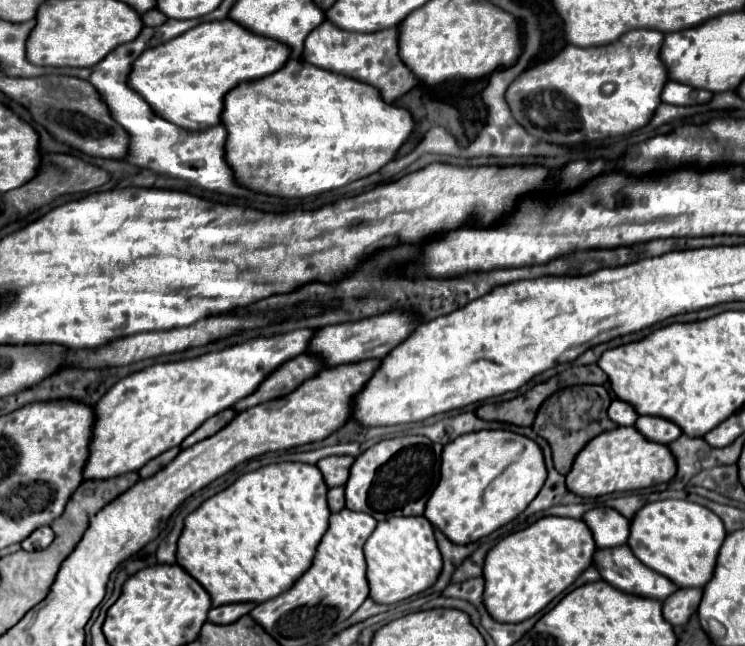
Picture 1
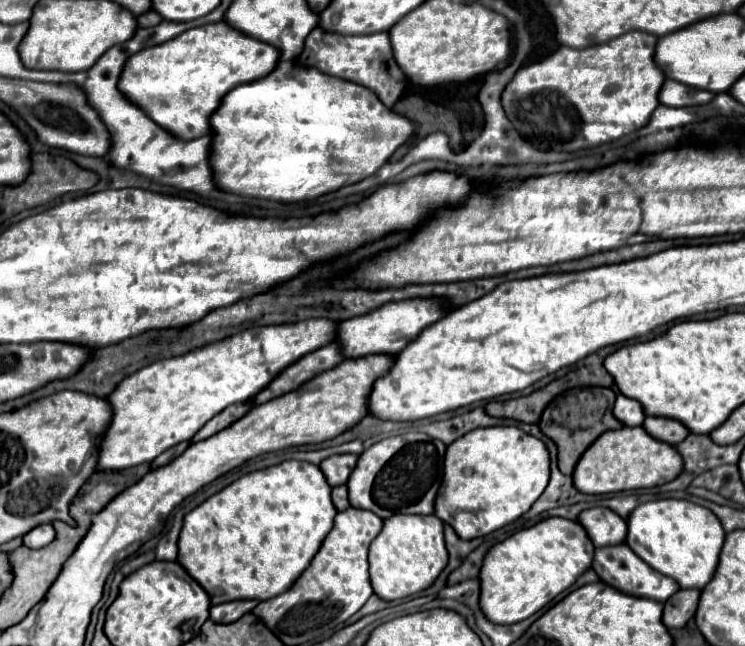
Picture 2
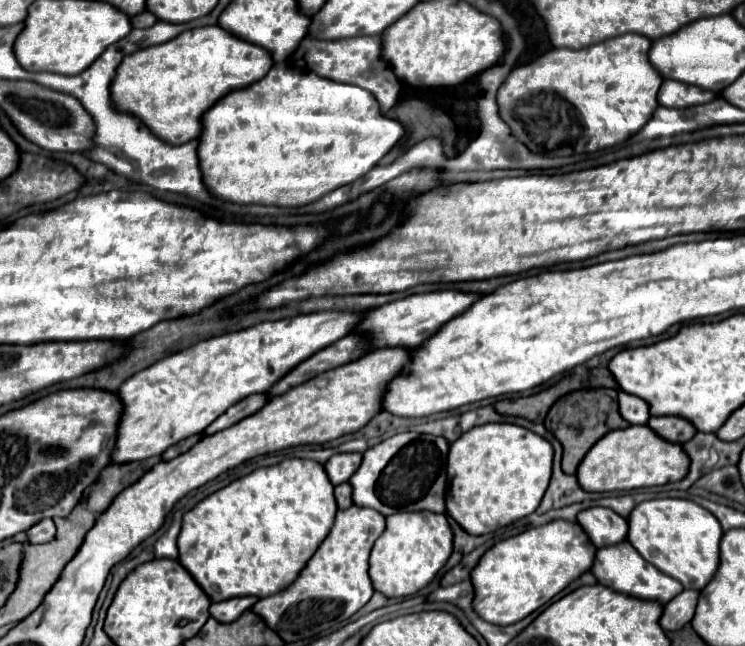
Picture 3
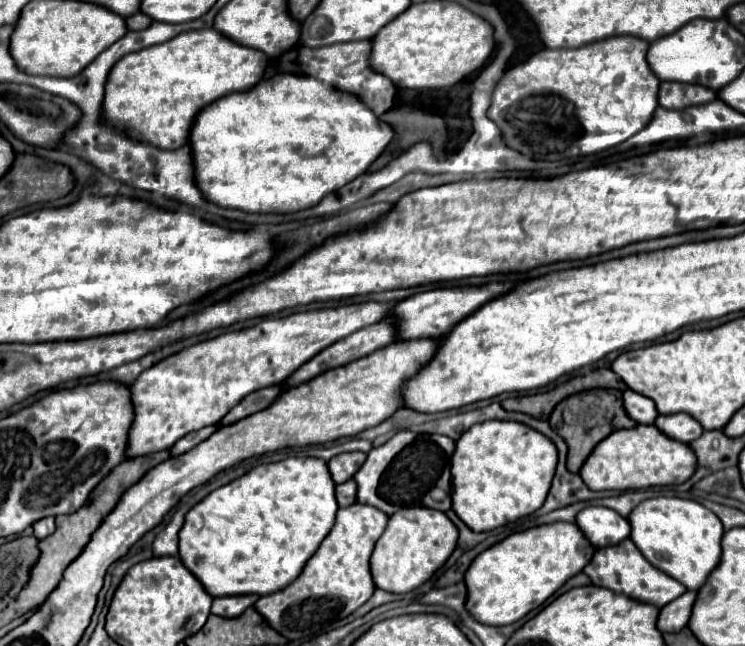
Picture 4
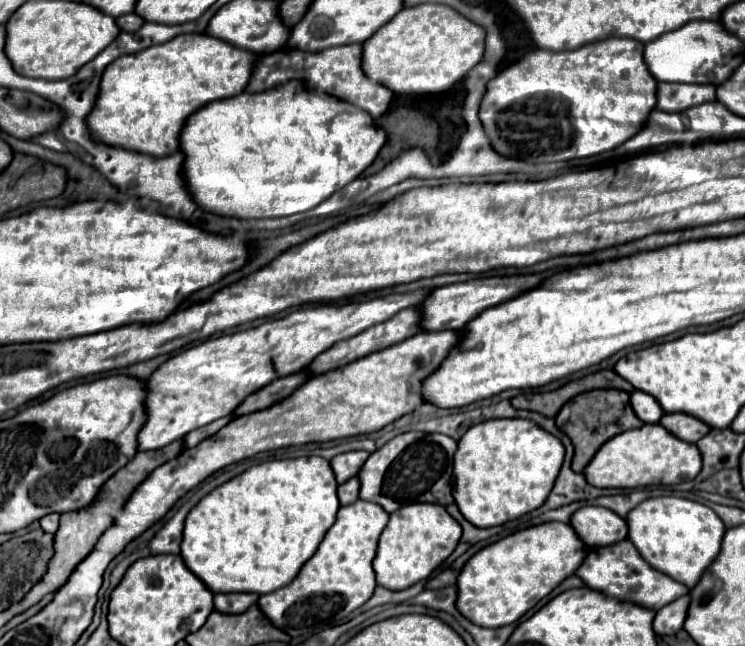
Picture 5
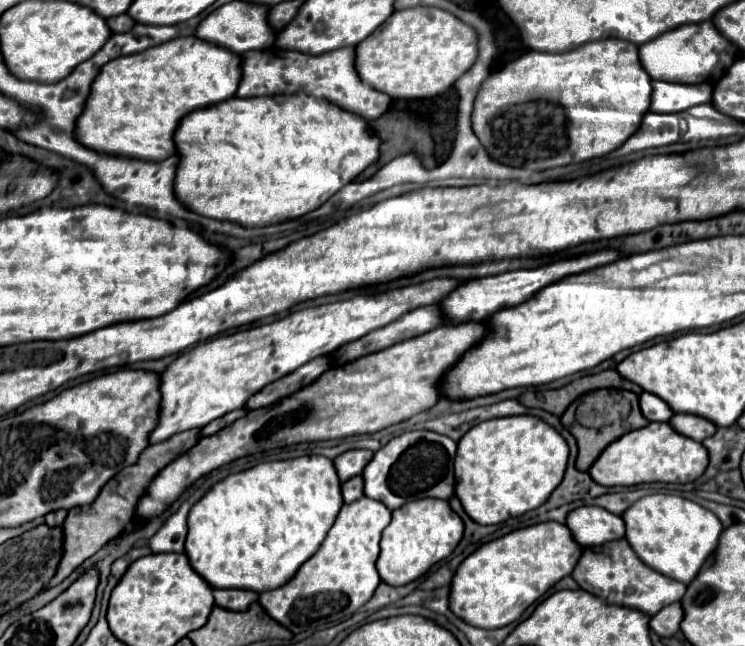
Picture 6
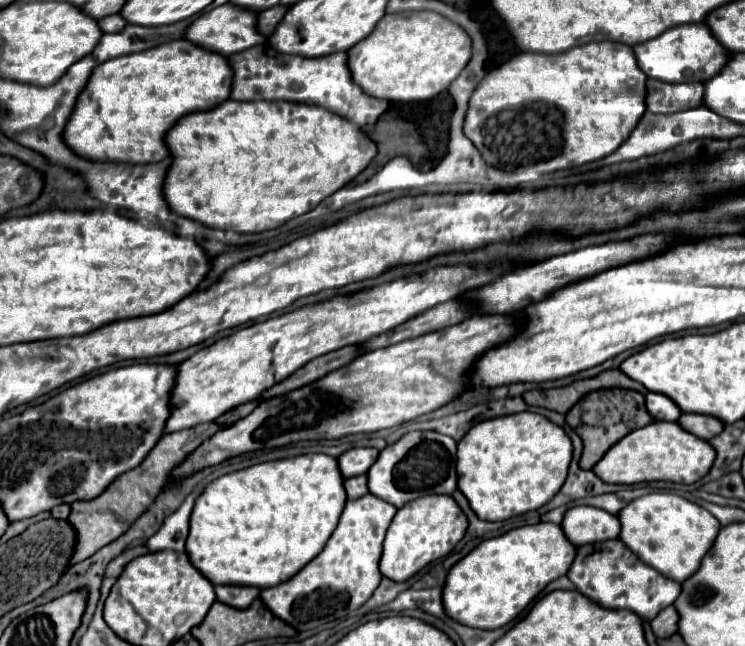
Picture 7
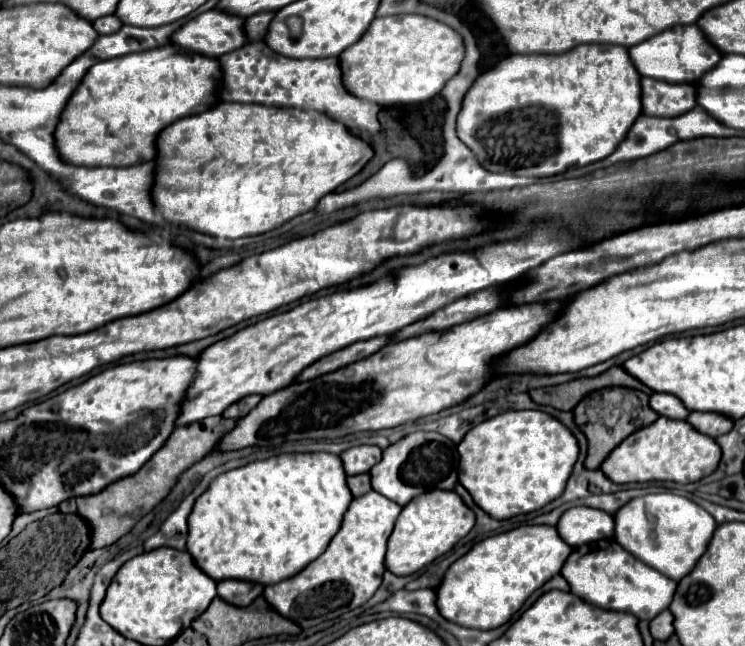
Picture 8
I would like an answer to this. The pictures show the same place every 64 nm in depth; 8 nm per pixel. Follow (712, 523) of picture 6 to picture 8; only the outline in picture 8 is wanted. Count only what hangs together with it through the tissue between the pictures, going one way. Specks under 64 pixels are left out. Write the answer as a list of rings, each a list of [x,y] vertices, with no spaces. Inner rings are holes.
[[[646,494],[624,504],[616,514],[616,534],[614,538],[628,548],[634,556],[640,556],[644,564],[652,564],[664,576],[680,582],[686,574],[692,572],[700,556],[706,552],[710,538],[716,530],[716,520],[692,500],[678,494]]]

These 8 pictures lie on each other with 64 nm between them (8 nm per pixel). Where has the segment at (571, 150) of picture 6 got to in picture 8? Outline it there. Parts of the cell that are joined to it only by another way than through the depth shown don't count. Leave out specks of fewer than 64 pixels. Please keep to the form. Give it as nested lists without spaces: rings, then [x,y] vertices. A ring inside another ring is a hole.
[[[582,44],[582,46],[576,46],[576,48],[572,48],[564,54],[556,54],[556,56],[512,54],[508,58],[504,58],[496,68],[484,72],[476,80],[476,84],[472,84],[472,88],[468,90],[468,96],[464,96],[464,108],[458,116],[458,134],[460,134],[460,140],[464,140],[464,144],[468,144],[472,148],[472,152],[476,152],[476,160],[480,160],[480,164],[490,172],[506,172],[506,174],[516,174],[516,176],[554,176],[558,172],[564,172],[570,166],[586,166],[586,164],[592,164],[596,160],[602,160],[616,150],[616,146],[624,140],[626,132],[632,128],[636,118],[642,114],[640,112],[642,110],[640,80],[642,80],[642,76],[634,68],[630,54],[628,54],[628,48],[624,48],[624,46]]]

